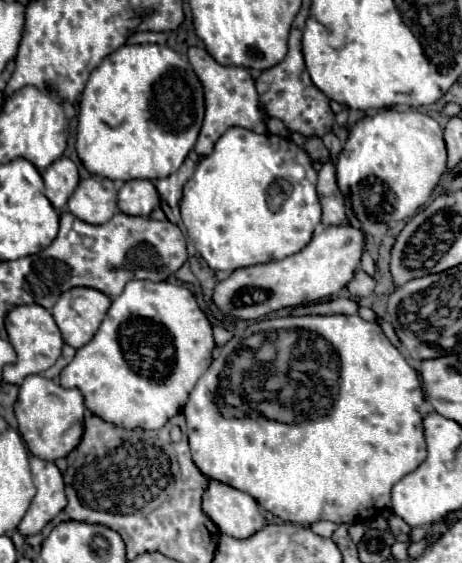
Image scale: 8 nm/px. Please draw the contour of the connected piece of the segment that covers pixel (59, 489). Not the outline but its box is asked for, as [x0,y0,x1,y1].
[17,457,67,537]

